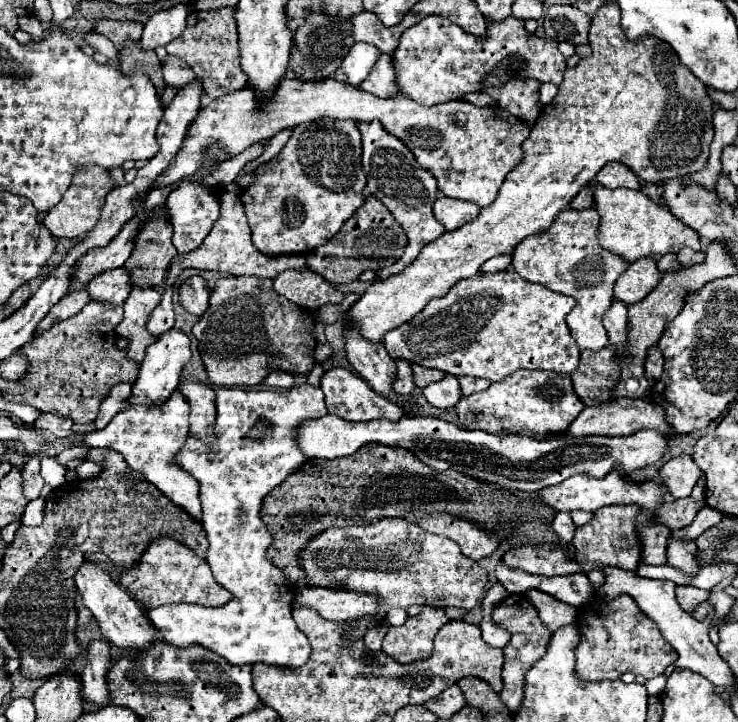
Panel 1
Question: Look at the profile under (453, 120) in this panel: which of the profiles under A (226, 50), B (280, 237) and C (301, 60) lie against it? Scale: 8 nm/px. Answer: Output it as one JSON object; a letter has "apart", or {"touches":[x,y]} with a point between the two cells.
{"A":{"touches":[227,92]},"B":{"touches":[327,117]},"C":{"touches":[309,81]}}

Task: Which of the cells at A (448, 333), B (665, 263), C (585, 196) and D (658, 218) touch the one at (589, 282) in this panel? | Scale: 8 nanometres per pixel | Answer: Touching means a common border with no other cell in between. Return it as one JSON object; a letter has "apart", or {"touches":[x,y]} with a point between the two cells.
{"A":{"touches":[561,294]},"B":"apart","C":{"touches":[581,209]},"D":{"touches":[601,244]}}

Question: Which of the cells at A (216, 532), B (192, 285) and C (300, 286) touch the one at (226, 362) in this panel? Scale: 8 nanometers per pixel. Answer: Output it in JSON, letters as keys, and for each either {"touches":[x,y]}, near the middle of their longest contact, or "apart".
{"A":{"touches":[234,387]},"B":{"touches":[208,305]},"C":{"touches":[290,300]}}

